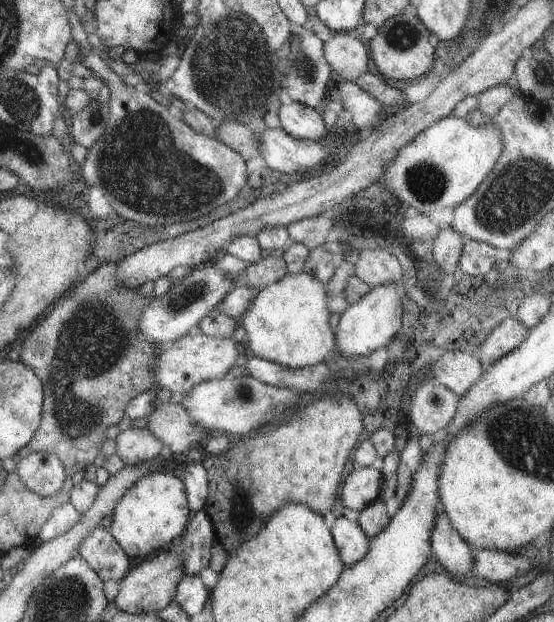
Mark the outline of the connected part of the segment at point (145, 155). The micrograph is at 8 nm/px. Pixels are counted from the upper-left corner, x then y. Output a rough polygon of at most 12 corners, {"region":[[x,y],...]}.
{"region":[[97,50],[109,118],[75,177],[122,219],[201,217],[246,162],[124,85]]}

